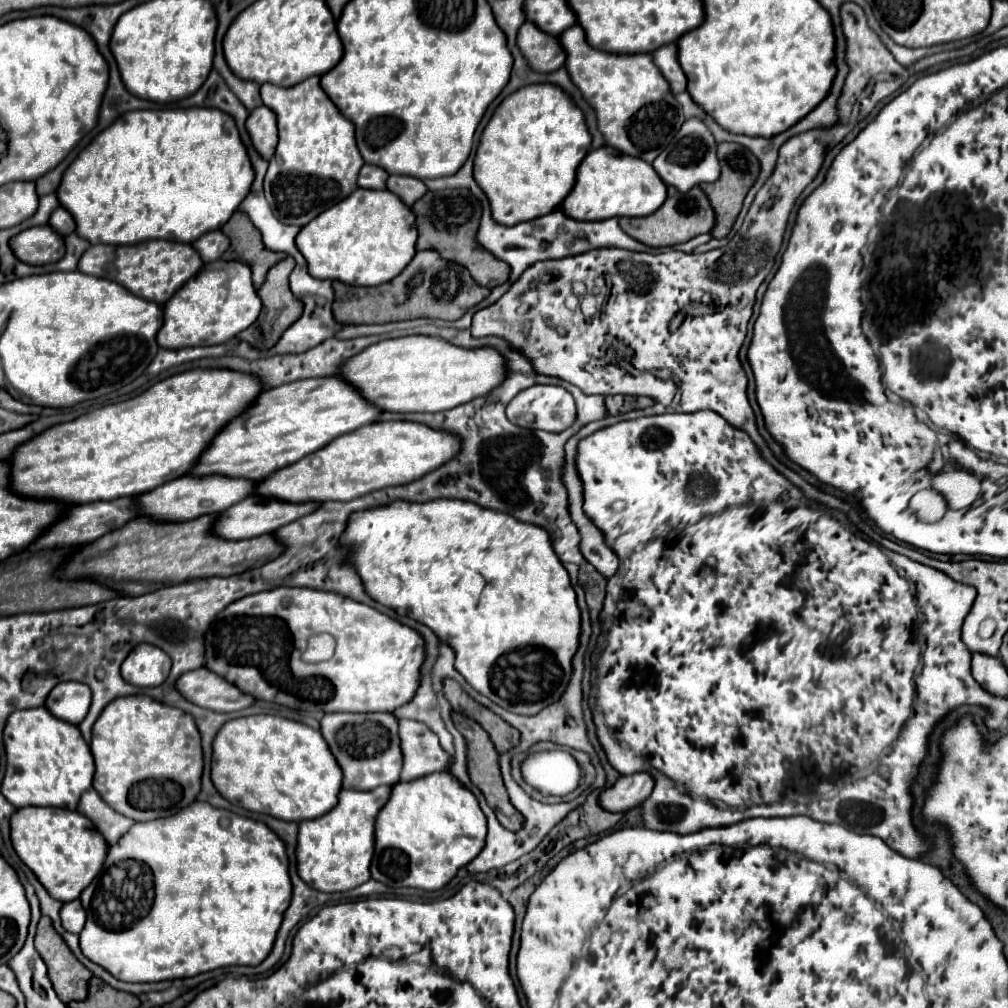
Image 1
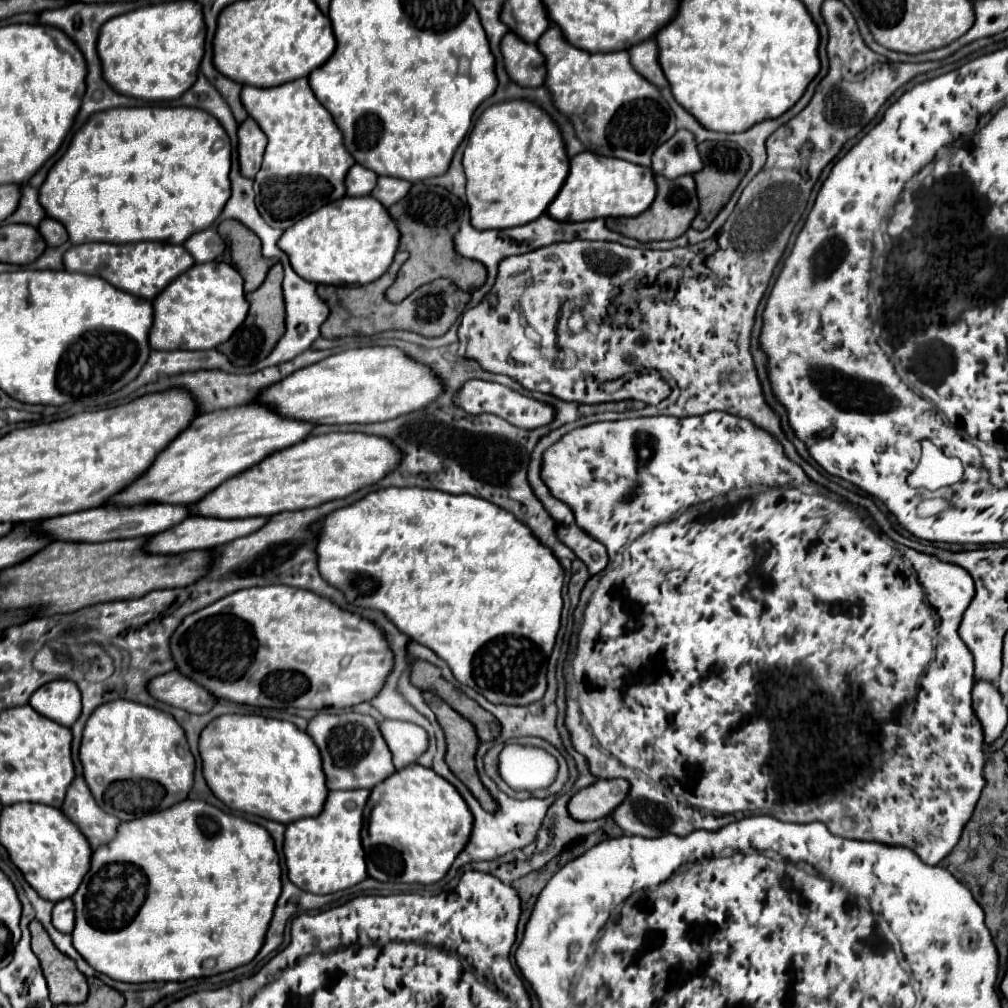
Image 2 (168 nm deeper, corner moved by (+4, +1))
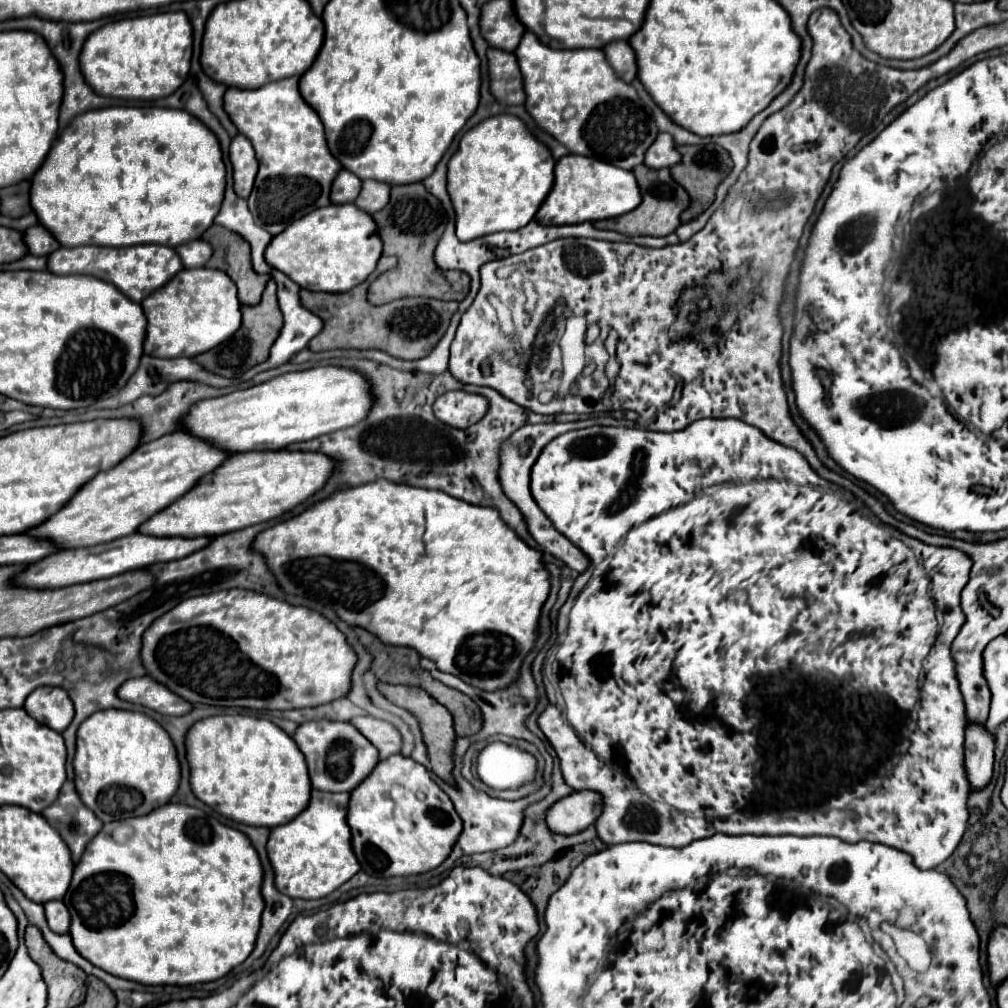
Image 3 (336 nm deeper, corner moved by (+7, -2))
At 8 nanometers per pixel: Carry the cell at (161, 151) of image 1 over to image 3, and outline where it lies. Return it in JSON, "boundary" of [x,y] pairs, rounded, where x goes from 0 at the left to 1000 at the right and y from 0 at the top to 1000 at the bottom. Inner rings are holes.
{"boundary":[[[110,105],[110,107],[98,107],[88,109],[84,113],[78,113],[72,117],[57,135],[53,141],[53,147],[49,149],[45,161],[31,177],[31,196],[29,202],[39,218],[41,224],[45,224],[61,244],[82,244],[82,242],[118,242],[118,244],[132,244],[132,242],[162,242],[168,246],[174,246],[182,240],[195,238],[199,232],[211,222],[211,216],[215,214],[215,208],[219,206],[219,196],[223,190],[223,163],[219,157],[219,147],[215,141],[215,135],[193,115],[189,115],[184,109],[170,109],[170,107],[124,107],[124,105]]]}

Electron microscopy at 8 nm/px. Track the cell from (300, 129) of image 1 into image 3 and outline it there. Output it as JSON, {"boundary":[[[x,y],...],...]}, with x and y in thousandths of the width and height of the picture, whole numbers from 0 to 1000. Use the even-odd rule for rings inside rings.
{"boundary":[[[281,77],[267,81],[255,89],[225,87],[221,107],[237,133],[243,133],[255,153],[257,171],[247,194],[247,208],[261,228],[275,234],[291,218],[313,206],[326,204],[328,181],[334,175],[334,159],[322,145],[322,129],[309,105],[303,103],[295,89],[297,77]]]}

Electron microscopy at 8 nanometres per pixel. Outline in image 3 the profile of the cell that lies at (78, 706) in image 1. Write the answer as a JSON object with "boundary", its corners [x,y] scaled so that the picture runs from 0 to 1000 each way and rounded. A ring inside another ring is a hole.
{"boundary":[[[41,681],[25,694],[27,708],[51,724],[63,726],[72,714],[72,696],[64,685],[57,681]]]}

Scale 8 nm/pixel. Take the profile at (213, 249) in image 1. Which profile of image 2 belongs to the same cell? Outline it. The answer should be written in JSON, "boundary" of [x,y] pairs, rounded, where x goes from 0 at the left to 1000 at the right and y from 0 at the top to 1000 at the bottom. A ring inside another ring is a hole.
{"boundary":[[[206,225],[202,229],[196,229],[188,237],[185,237],[183,245],[192,255],[194,261],[204,261],[204,259],[212,259],[216,253],[220,253],[220,249],[224,247],[224,241],[214,231],[212,225]]]}

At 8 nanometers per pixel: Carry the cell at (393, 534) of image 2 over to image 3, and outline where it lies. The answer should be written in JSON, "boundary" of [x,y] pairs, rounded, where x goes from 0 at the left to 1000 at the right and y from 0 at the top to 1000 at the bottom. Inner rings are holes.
{"boundary":[[[372,476],[366,480],[352,482],[352,484],[334,486],[326,494],[307,502],[303,508],[299,508],[283,518],[277,518],[277,520],[261,526],[259,530],[255,530],[249,540],[249,546],[257,548],[263,554],[263,558],[267,558],[265,562],[267,562],[269,569],[273,571],[275,581],[283,589],[303,591],[307,595],[311,595],[311,591],[313,591],[318,599],[330,603],[334,607],[334,611],[340,617],[344,617],[346,621],[358,621],[364,627],[368,627],[370,631],[374,631],[376,635],[398,635],[398,641],[412,643],[418,651],[428,653],[436,665],[441,665],[445,669],[453,669],[457,675],[461,675],[477,685],[493,685],[493,683],[505,681],[513,675],[517,657],[525,649],[525,645],[529,643],[529,637],[533,633],[537,601],[545,591],[545,567],[541,565],[541,562],[537,558],[537,550],[533,546],[521,542],[521,538],[517,538],[517,534],[513,534],[513,530],[509,530],[509,526],[505,526],[505,522],[501,522],[501,518],[497,518],[493,506],[463,500],[461,496],[449,494],[438,486],[410,484],[410,482],[392,480],[386,476]]]}

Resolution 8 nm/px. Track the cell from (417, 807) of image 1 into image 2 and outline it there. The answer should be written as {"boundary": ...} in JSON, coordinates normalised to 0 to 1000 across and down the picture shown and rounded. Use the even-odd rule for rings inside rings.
{"boundary":[[[415,757],[409,761],[401,761],[387,769],[381,777],[369,783],[365,793],[365,801],[361,805],[361,824],[359,838],[363,844],[365,868],[375,874],[395,874],[395,876],[433,876],[437,874],[444,862],[448,860],[454,846],[466,834],[470,820],[468,807],[460,797],[458,789],[444,777],[440,771],[433,769],[429,763],[423,763]]]}

